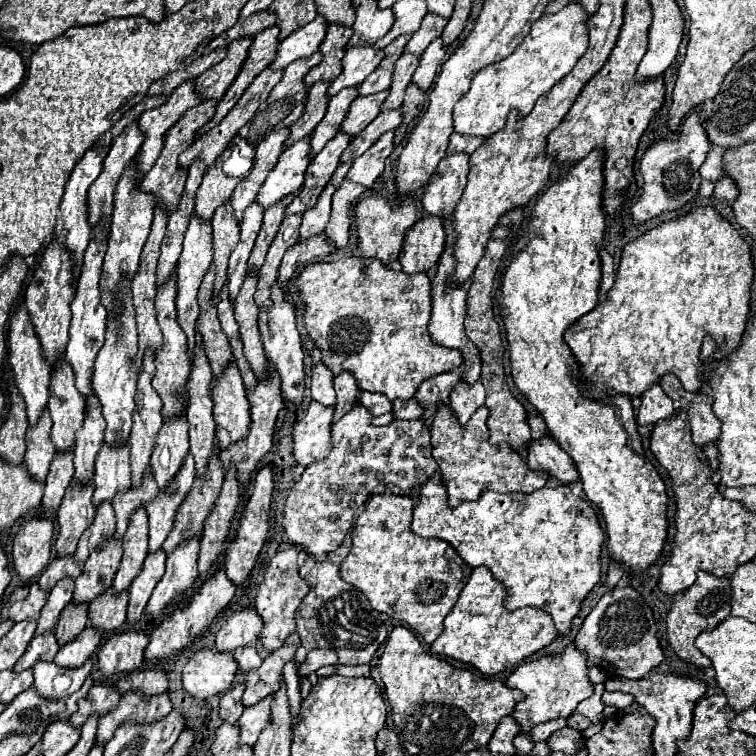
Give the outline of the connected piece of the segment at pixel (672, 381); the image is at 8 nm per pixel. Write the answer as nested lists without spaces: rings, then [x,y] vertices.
[[[677,375],[661,377],[661,387],[675,401],[677,409],[687,411],[693,441],[699,447],[703,447],[709,441],[717,441],[717,437],[719,437],[719,419],[715,417],[715,413],[711,409],[711,397],[705,391],[701,391],[701,393],[685,391],[683,385],[679,383]]]

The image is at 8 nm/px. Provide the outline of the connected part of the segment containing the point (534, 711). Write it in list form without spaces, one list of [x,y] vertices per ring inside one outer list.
[[[575,641],[569,643],[561,651],[561,655],[547,655],[547,657],[519,665],[509,675],[507,685],[511,689],[525,693],[525,699],[519,701],[513,711],[515,719],[519,719],[519,723],[521,723],[521,731],[527,733],[533,725],[549,721],[549,719],[569,717],[575,711],[575,707],[579,705],[579,701],[591,697],[591,693],[593,693],[593,683],[591,683],[587,671],[589,671],[587,653],[579,651]]]

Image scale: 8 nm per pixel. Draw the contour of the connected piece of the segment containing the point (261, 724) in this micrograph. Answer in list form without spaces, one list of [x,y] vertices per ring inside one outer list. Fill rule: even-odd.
[[[267,697],[263,701],[259,701],[257,705],[249,707],[243,711],[241,719],[237,721],[239,729],[241,729],[241,743],[247,743],[247,745],[255,745],[259,733],[271,723],[271,701],[273,697]]]

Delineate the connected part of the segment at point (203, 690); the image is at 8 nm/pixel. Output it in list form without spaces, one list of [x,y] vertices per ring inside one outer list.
[[[197,651],[183,669],[183,691],[193,699],[209,699],[233,687],[237,663],[233,653]]]

